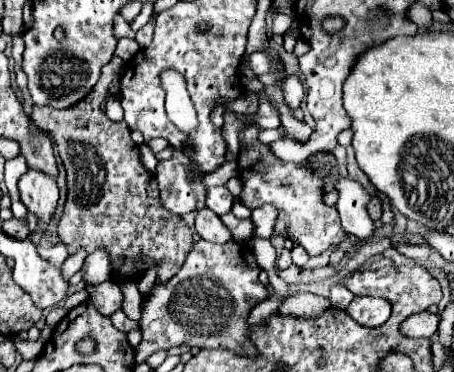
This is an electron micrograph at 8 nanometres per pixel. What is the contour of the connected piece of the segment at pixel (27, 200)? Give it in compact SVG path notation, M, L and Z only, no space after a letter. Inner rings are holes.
M28 167L28 171L18 179L18 191L22 203L28 211L36 213L44 229L58 203L56 179L50 179L50 175L40 175L40 171L32 171L32 167Z

